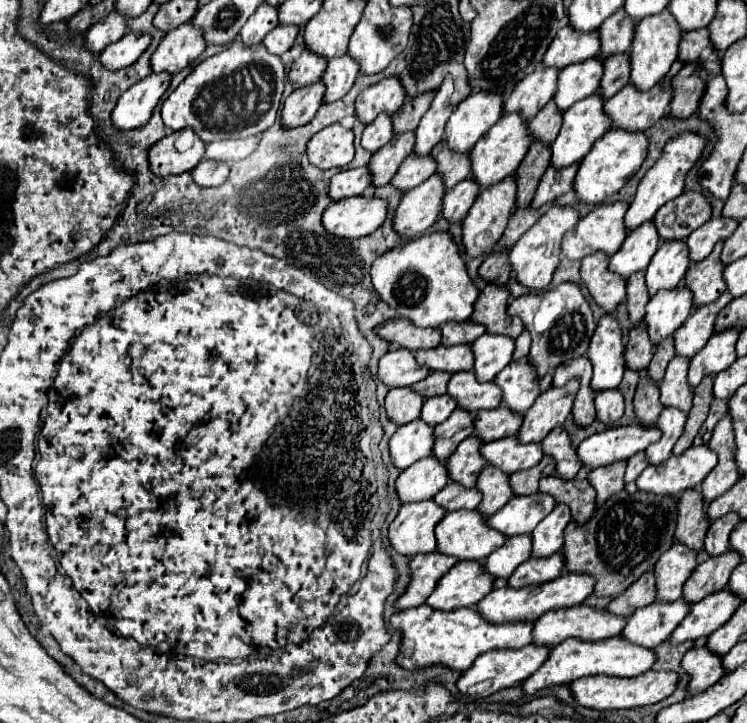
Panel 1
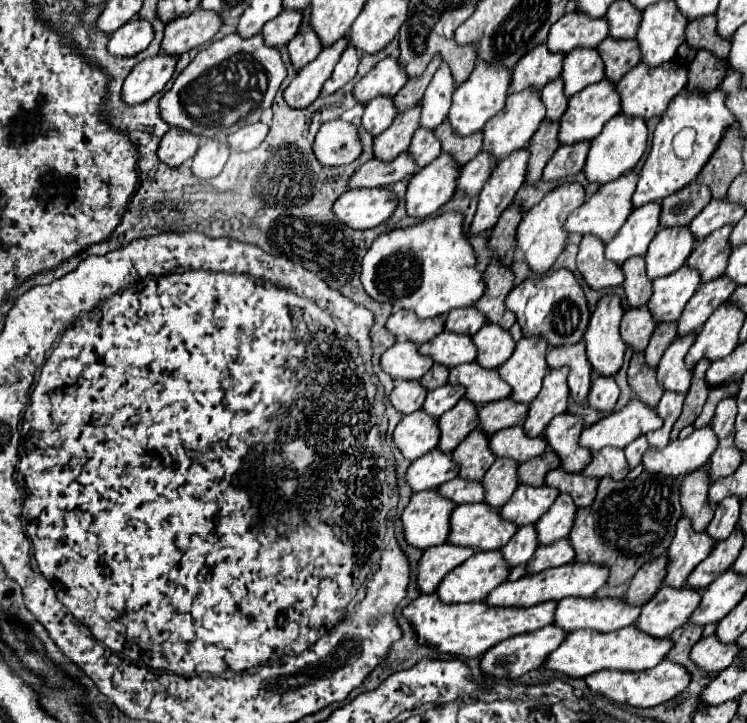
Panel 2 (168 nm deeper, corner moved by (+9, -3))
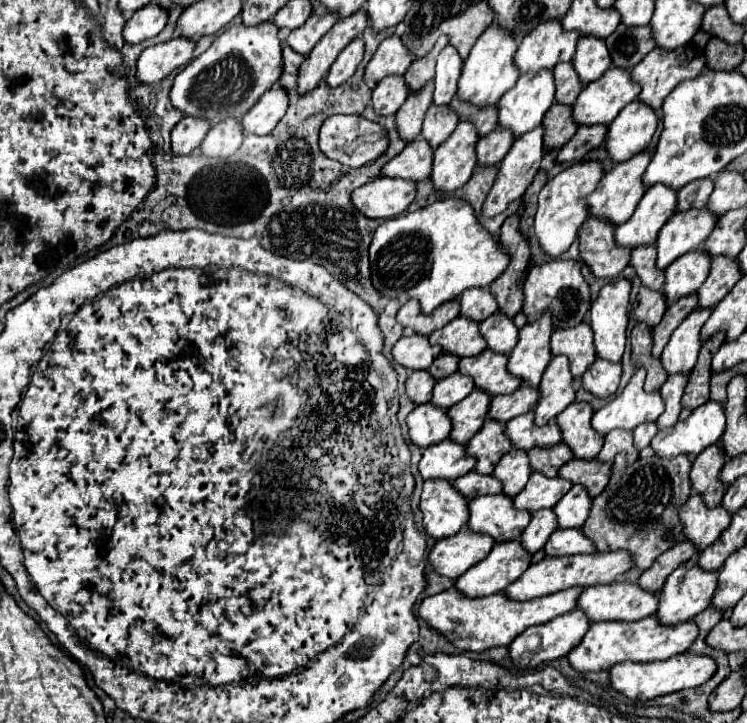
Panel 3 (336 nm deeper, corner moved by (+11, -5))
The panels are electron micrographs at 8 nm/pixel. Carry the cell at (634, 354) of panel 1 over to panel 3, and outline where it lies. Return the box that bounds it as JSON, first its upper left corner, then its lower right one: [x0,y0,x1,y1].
[628,288,666,328]

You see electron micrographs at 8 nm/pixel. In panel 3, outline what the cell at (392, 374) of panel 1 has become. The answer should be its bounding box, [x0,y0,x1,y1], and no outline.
[392,334,442,370]

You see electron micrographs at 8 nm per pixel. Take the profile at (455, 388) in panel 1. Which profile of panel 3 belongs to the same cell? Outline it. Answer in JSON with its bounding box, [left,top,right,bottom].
[458,350,520,396]

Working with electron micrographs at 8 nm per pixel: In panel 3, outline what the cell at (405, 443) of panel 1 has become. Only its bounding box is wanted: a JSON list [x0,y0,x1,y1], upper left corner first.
[406,402,452,448]

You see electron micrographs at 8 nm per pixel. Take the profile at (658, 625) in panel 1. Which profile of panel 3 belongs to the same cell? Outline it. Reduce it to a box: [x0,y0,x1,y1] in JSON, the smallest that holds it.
[656,562,718,626]

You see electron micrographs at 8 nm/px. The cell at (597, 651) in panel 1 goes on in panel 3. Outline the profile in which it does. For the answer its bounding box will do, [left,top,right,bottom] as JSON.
[566,616,698,672]

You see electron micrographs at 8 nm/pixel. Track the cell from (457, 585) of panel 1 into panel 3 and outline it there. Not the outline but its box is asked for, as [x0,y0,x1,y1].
[454,542,530,598]

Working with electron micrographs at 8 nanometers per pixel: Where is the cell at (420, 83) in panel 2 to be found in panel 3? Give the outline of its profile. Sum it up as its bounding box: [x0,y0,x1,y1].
[404,36,448,92]

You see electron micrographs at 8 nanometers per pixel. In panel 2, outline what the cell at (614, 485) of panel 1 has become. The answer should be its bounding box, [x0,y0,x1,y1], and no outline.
[586,448,630,478]

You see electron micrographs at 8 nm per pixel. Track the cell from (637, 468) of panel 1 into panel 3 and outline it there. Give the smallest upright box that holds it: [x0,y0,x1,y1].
[634,422,656,450]

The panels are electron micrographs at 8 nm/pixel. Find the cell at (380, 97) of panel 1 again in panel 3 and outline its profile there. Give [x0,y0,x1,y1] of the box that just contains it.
[364,36,412,84]

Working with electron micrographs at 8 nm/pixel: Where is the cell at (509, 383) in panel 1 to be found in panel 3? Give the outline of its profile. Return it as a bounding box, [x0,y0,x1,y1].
[508,318,552,388]

